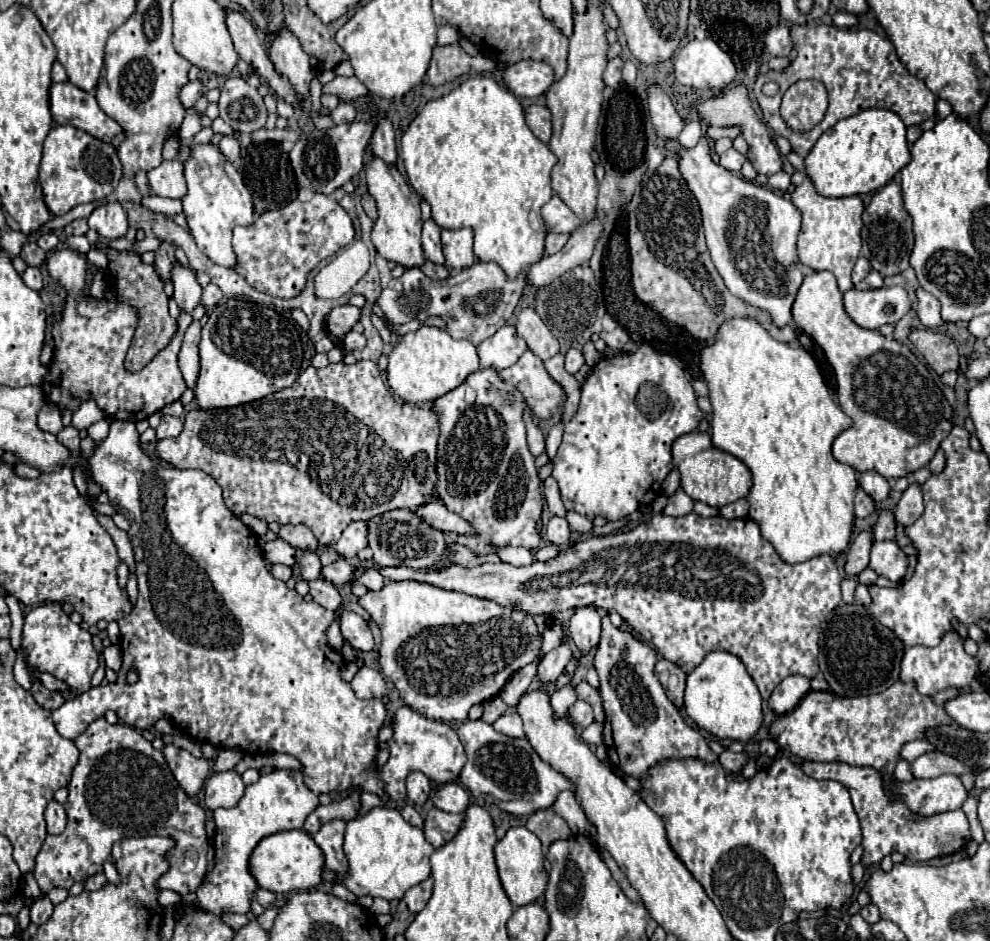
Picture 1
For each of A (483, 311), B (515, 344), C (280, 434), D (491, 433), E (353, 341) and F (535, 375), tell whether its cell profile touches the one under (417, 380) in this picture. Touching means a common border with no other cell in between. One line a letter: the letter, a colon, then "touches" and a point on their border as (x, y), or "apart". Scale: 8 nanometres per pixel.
A: touches (459, 338)
B: touches (479, 357)
C: touches (400, 400)
D: touches (457, 386)
E: apart
F: apart

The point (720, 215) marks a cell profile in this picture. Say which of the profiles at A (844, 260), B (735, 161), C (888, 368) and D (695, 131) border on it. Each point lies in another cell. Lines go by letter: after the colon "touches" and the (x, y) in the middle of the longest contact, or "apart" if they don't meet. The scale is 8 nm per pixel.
A: touches (799, 229)
B: touches (727, 169)
C: touches (795, 298)
D: touches (696, 144)

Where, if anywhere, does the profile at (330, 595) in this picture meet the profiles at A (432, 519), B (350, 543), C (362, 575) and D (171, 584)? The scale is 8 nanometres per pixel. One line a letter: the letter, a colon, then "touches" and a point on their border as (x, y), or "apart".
A: apart
B: apart
C: apart
D: touches (323, 607)

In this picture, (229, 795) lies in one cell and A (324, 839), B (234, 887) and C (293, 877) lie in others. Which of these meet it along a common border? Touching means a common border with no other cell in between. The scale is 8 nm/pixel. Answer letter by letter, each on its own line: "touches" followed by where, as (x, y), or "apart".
A: apart
B: touches (231, 807)
C: apart

